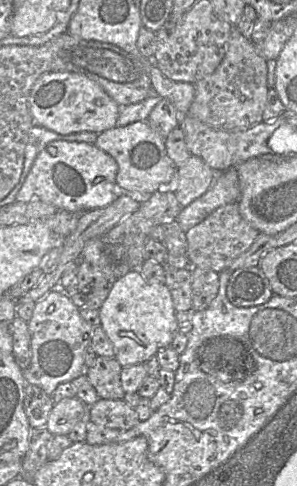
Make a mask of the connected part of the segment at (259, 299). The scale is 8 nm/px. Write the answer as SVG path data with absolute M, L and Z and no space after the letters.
M258 266L233 271L226 293L229 302L236 307L262 305L273 295L268 279Z

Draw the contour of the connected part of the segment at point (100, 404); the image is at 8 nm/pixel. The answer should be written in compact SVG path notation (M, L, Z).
M99 399L89 407L89 420L107 429L126 431L134 427L140 420L132 407L123 399Z

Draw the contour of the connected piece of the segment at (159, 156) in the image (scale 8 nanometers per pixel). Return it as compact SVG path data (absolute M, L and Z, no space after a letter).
M147 121L105 130L98 134L94 144L115 159L118 165L116 184L127 191L127 196L140 203L158 191L161 184L169 183L177 172L178 167L166 153L165 139Z

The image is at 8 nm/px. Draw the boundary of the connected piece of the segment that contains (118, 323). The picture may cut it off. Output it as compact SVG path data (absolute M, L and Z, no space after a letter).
M139 270L118 278L99 309L100 326L114 347L121 367L145 364L159 350L171 347L177 332L176 310L167 286L146 279Z

